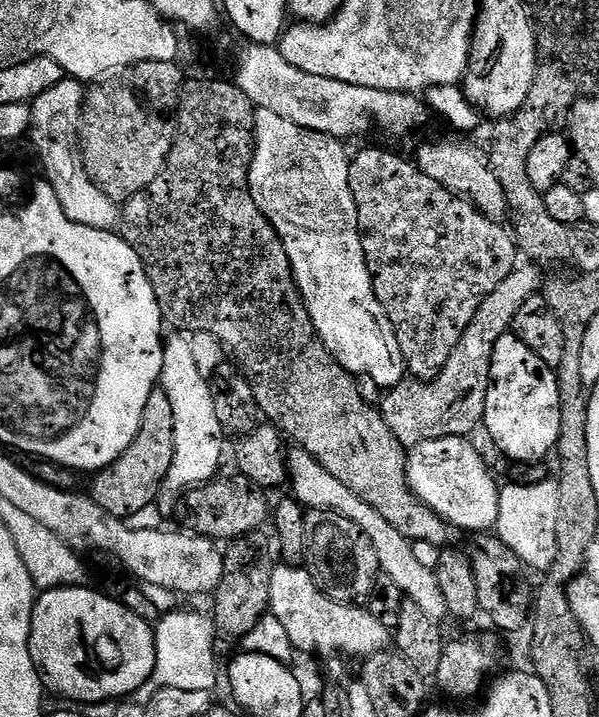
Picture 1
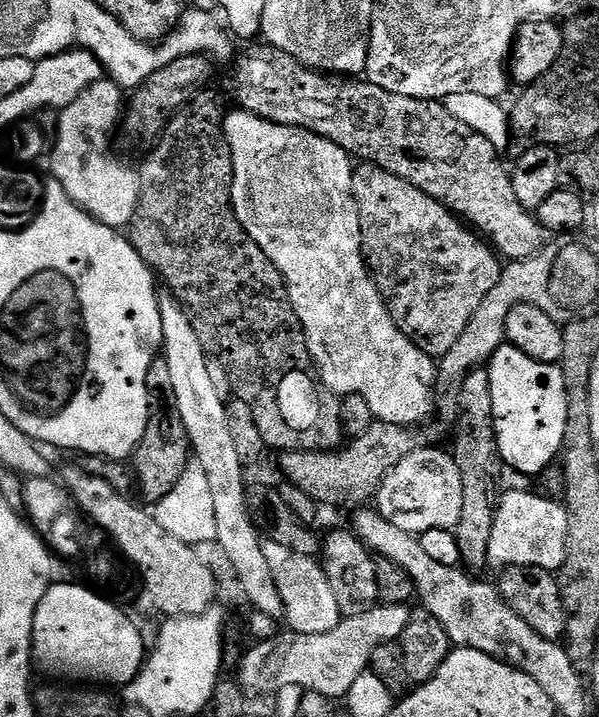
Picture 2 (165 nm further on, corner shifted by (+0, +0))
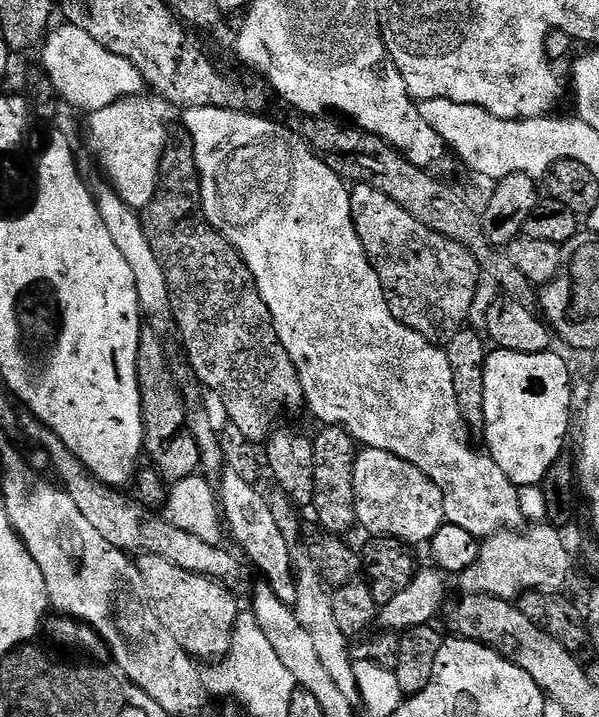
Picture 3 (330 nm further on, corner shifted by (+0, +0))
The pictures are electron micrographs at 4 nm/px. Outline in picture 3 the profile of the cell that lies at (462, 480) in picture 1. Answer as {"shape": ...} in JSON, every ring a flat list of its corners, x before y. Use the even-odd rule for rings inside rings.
{"shape":[[364,448,357,451,353,467,353,490,356,495,359,527,373,537,392,536,409,546,427,545,446,521,444,503,438,486,418,466,390,454,386,450]]}

